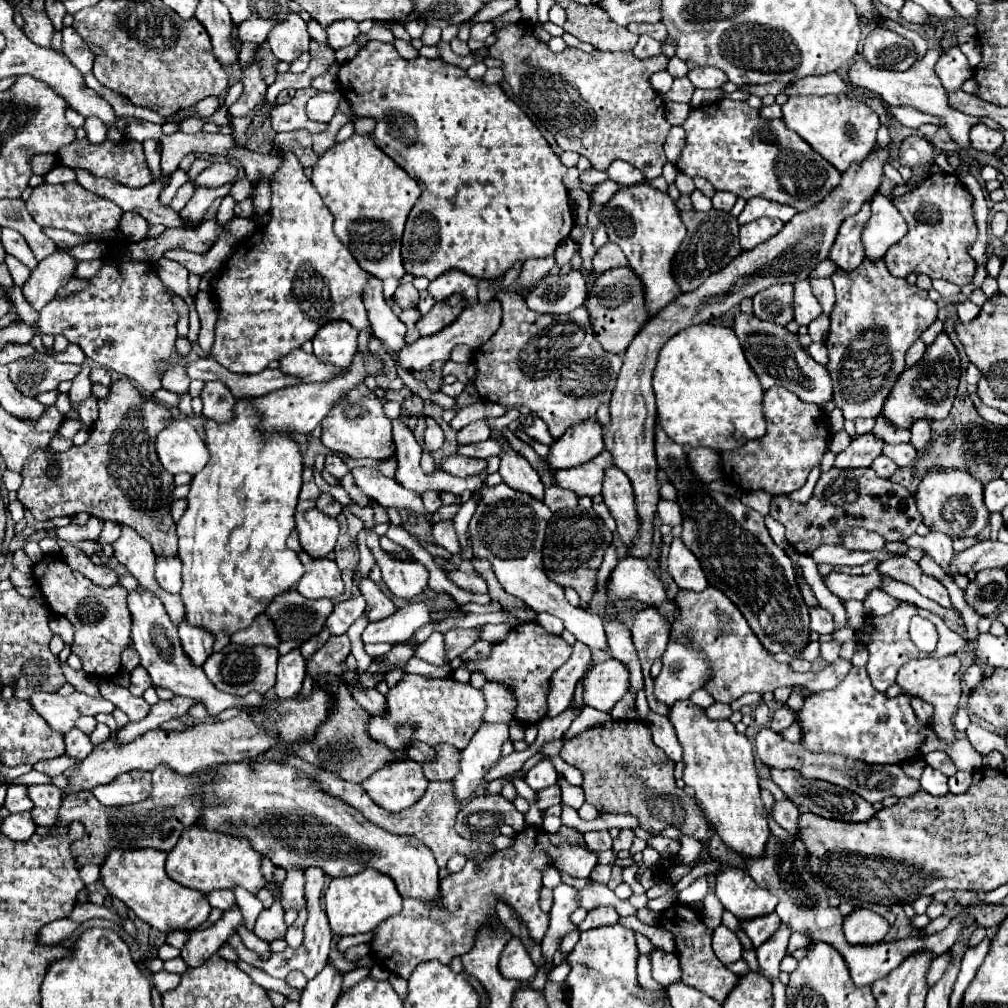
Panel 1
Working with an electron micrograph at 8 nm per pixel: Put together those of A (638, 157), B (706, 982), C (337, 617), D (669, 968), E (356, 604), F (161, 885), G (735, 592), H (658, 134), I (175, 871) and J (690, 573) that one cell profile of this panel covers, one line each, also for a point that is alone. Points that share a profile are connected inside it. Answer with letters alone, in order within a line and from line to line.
A H
B
C E
D
F
G
I
J

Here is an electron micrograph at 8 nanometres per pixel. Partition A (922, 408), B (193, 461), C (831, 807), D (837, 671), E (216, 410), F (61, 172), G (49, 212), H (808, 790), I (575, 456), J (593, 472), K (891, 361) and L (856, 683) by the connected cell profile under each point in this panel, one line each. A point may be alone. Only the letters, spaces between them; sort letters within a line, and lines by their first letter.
A
B
C H
D
E
F
G
I
J
K
L

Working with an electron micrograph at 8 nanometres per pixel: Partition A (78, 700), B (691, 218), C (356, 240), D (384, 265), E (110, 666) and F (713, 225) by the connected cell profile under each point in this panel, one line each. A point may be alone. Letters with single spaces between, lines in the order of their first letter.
A
B F
C D
E

